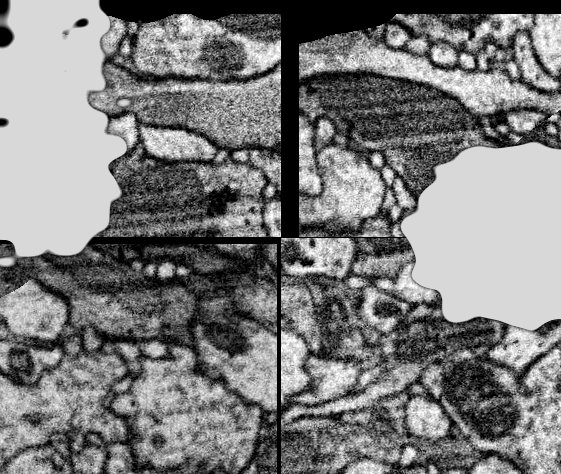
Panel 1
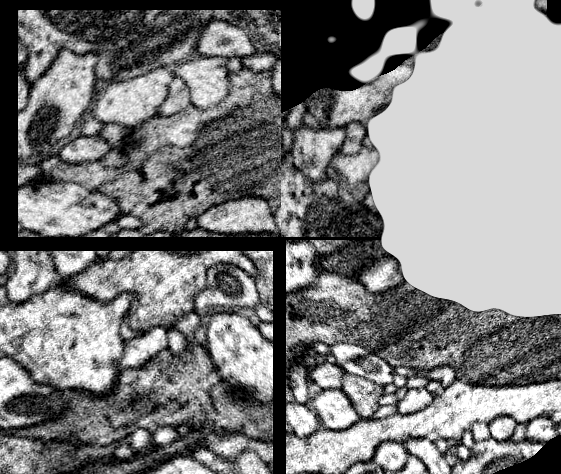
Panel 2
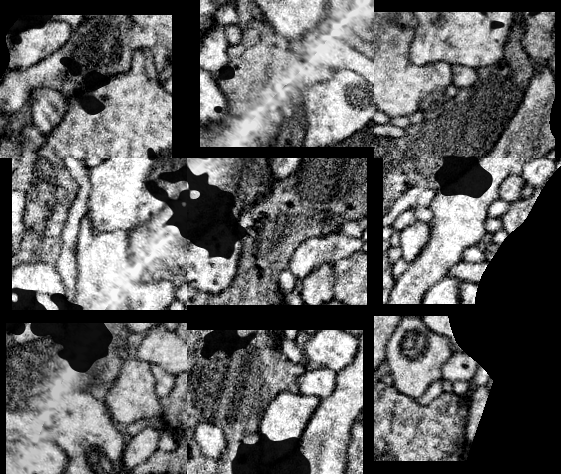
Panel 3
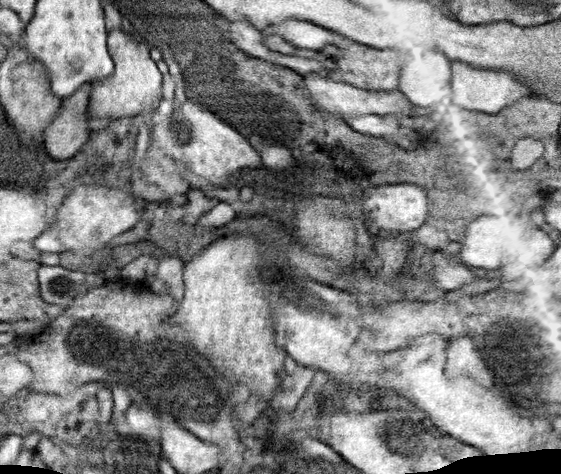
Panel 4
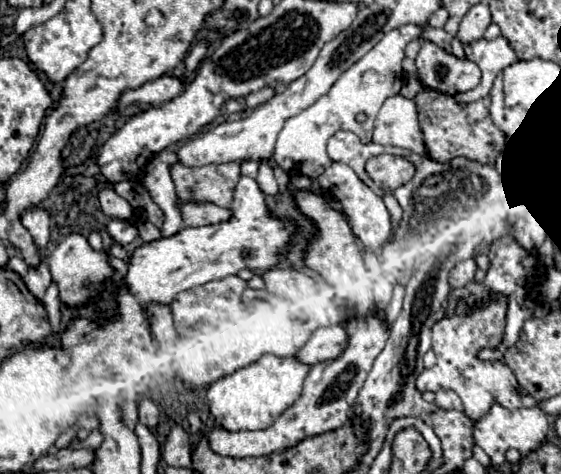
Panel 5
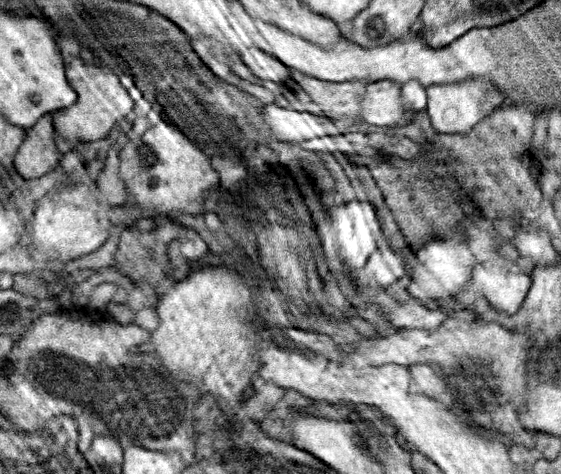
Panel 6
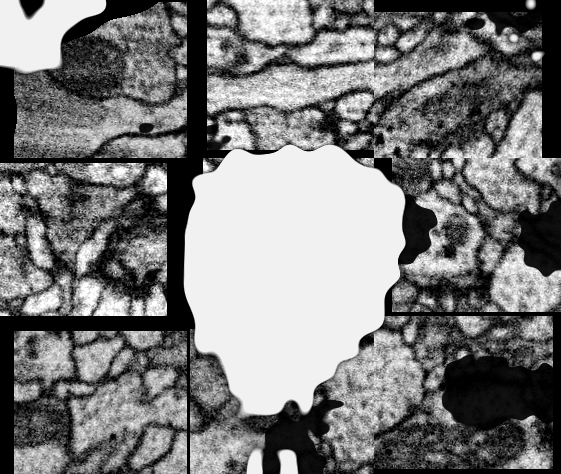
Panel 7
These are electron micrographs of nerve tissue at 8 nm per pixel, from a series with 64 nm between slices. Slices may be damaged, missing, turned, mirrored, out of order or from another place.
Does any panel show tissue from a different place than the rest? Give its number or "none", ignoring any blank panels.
5

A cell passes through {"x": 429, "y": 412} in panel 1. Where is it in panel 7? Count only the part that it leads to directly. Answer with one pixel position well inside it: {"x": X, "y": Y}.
{"x": 156, "y": 442}

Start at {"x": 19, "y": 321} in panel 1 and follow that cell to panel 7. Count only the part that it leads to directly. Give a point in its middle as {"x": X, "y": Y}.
{"x": 526, "y": 285}

